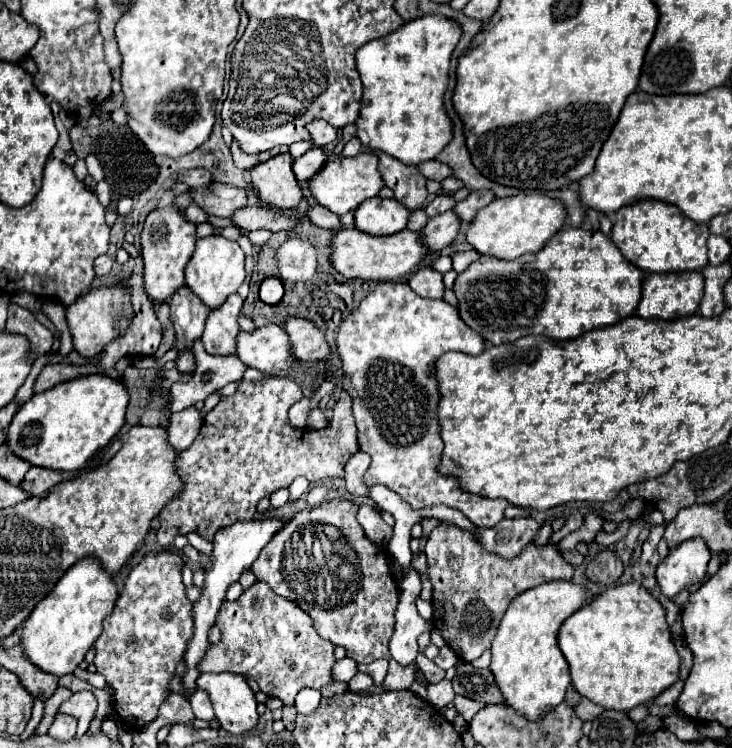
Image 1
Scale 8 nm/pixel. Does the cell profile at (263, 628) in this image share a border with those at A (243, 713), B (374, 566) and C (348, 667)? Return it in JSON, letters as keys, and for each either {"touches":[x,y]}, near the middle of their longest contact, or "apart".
{"A":{"touches":[224,672]},"B":{"touches":[300,609]},"C":{"touches":[331,669]}}

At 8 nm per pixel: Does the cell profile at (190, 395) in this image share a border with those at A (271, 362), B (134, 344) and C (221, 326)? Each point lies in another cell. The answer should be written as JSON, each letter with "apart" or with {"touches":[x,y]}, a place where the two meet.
{"A":{"touches":[241,361]},"B":"apart","C":{"touches":[214,354]}}

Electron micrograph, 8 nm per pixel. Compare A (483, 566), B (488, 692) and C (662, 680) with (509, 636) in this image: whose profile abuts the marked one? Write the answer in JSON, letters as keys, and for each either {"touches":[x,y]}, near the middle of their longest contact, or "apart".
{"A":{"touches":[517,595]},"B":{"touches":[496,685]},"C":{"touches":[558,642]}}

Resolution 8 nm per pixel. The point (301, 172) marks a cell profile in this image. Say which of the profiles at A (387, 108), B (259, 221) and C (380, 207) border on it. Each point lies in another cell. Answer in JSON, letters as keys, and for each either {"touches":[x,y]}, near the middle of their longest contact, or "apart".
{"A":"apart","B":"apart","C":"apart"}

